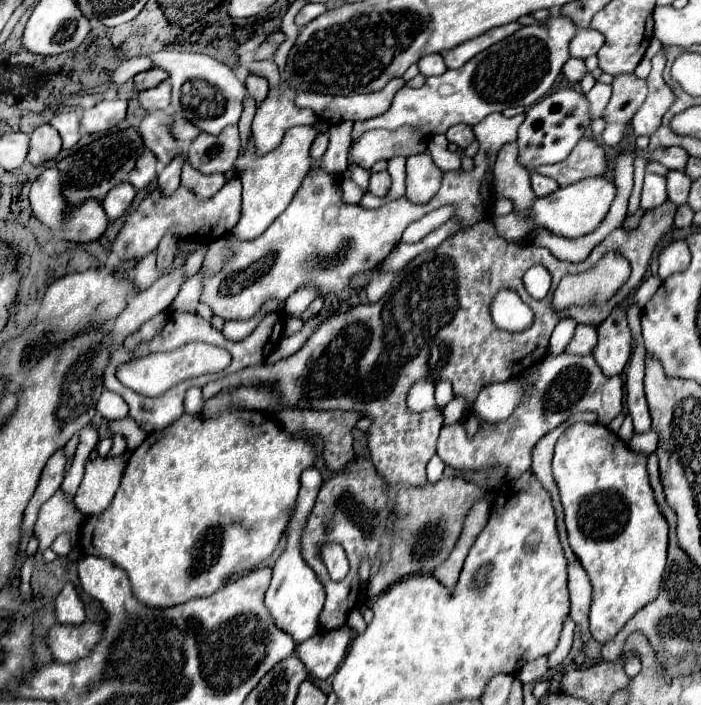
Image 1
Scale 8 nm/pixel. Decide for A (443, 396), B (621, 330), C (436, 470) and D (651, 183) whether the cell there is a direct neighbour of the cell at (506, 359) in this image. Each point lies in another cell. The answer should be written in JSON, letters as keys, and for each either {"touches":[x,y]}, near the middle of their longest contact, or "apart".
{"A":{"touches":[448,381]},"B":{"touches":[607,316]},"C":{"touches":[427,465]},"D":{"touches":[656,206]}}

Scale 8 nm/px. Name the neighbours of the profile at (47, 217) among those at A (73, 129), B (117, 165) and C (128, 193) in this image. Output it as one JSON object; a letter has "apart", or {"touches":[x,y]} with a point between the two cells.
{"A":"apart","B":{"touches":[63,195]},"C":{"touches":[105,212]}}

